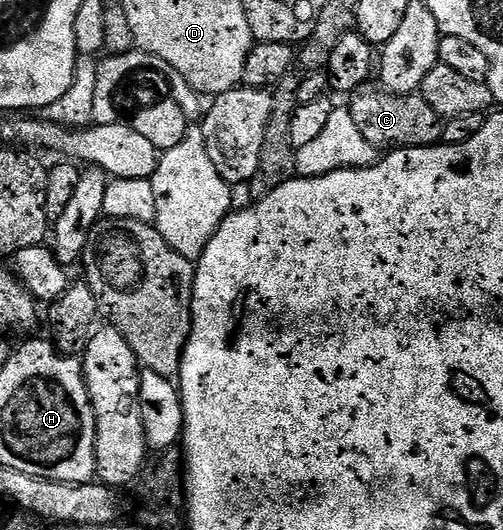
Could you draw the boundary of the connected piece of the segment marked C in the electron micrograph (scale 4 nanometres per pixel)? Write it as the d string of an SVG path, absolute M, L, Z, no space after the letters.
M375 88L357 92L350 102L354 123L358 123L358 131L362 131L362 135L366 135L370 143L384 151L401 147L421 149L427 145L435 145L443 138L445 119L430 107L424 97L390 93L383 88Z

